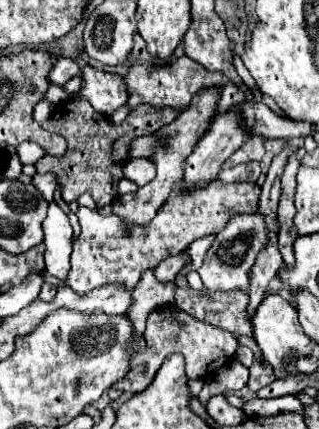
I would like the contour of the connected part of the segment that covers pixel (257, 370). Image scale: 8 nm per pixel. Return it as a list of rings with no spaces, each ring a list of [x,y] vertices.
[[[254,361],[254,365],[250,367],[250,381],[248,381],[248,387],[250,391],[260,391],[262,387],[270,385],[274,381],[274,373],[272,373],[272,367],[270,365],[260,365],[258,361]]]

